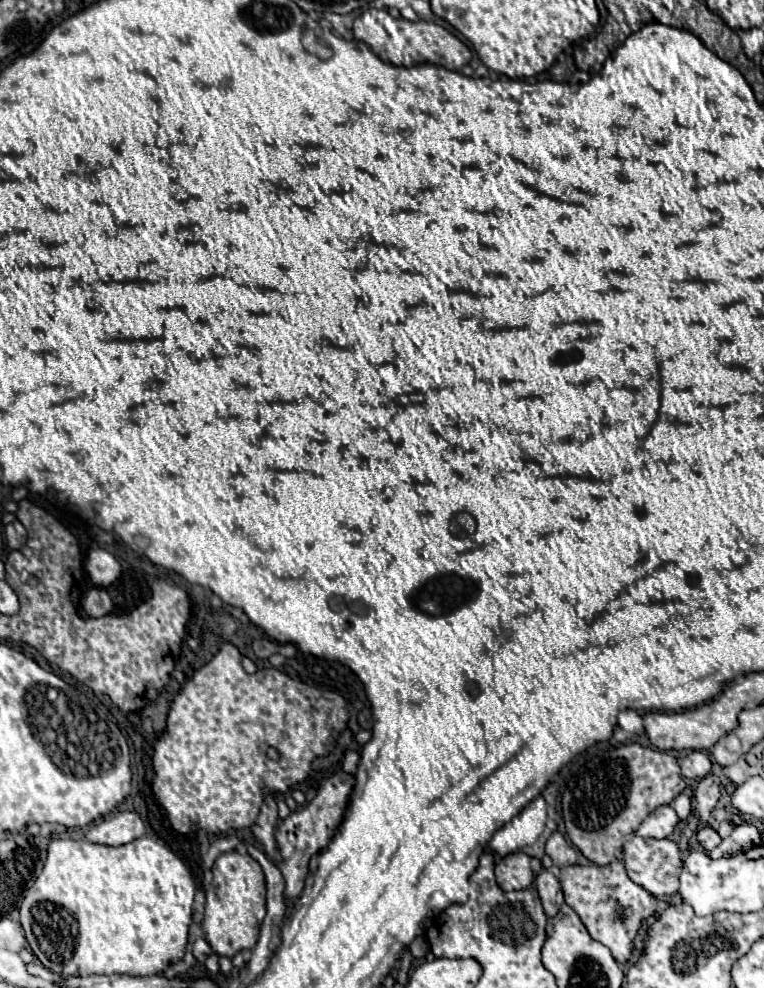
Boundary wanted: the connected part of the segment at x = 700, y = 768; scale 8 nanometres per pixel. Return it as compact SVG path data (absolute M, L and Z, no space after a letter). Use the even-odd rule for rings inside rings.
M691 751L681 759L681 771L687 779L703 779L711 773L711 761L703 751Z

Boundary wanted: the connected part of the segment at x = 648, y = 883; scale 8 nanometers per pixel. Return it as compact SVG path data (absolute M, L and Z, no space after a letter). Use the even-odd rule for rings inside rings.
M633 831L631 837L623 845L623 851L625 851L625 857L623 857L625 869L637 885L643 885L655 897L673 895L679 891L677 877L681 873L683 859L681 859L681 851L675 841L671 841L671 839L643 839Z

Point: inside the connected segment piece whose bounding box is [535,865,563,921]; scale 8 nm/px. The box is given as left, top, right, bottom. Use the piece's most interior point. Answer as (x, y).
(548, 888)

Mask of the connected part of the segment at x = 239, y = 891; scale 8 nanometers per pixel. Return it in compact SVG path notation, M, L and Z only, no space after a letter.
M237 851L223 853L213 865L211 891L207 891L205 897L203 931L213 953L233 957L243 949L253 949L265 917L265 875L261 865L253 857L239 855Z

